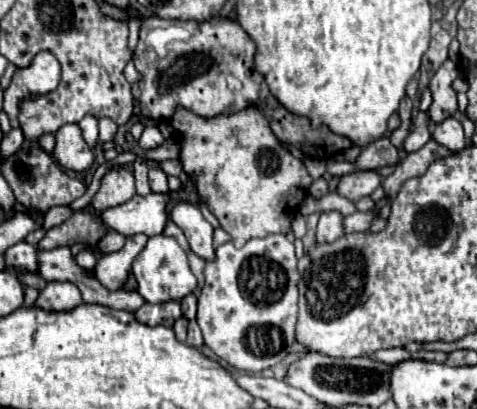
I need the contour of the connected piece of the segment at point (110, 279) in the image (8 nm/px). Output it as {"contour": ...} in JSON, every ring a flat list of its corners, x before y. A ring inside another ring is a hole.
{"contour":[[136,234,126,239,120,251,102,256,94,268,100,284,108,290,120,290,124,286,126,274,131,270,132,262,144,250,146,242,146,234]]}

